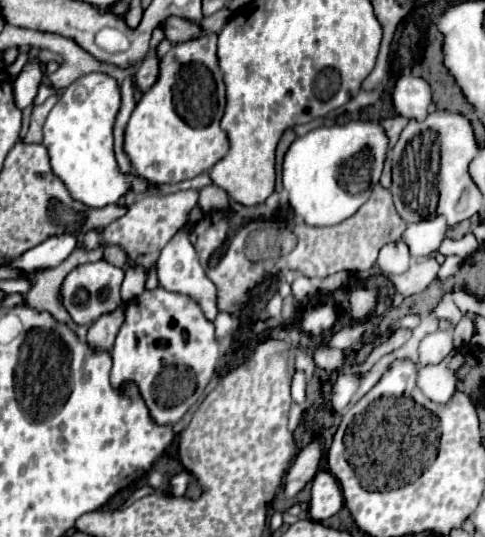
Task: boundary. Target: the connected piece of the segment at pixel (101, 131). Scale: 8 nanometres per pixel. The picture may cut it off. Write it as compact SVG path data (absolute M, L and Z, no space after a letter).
M87 73L59 93L59 101L43 125L43 145L49 151L53 173L67 185L75 201L91 209L117 203L133 183L131 175L119 171L113 153L113 123L119 101L119 85L113 77Z

